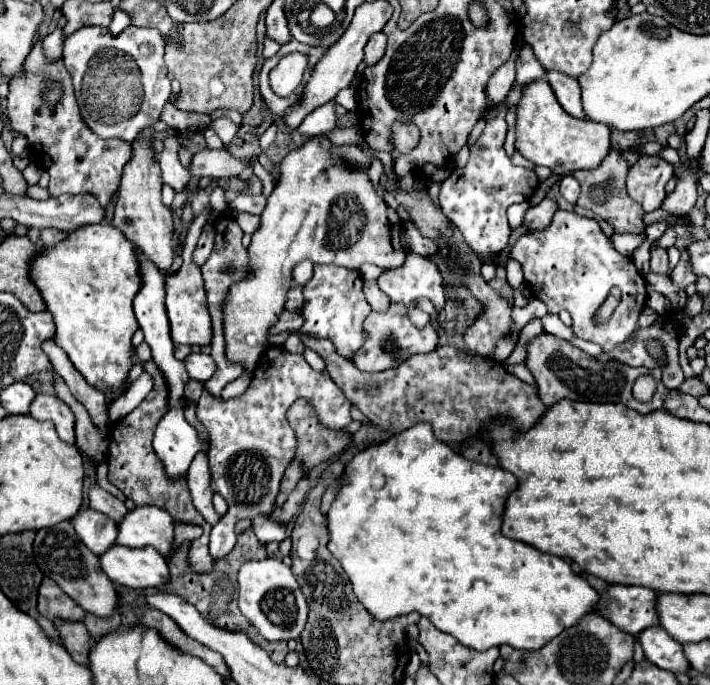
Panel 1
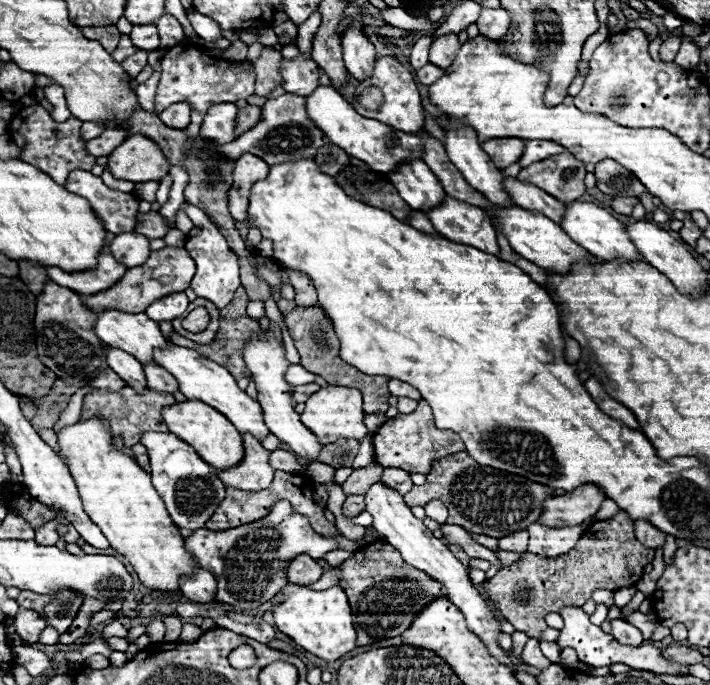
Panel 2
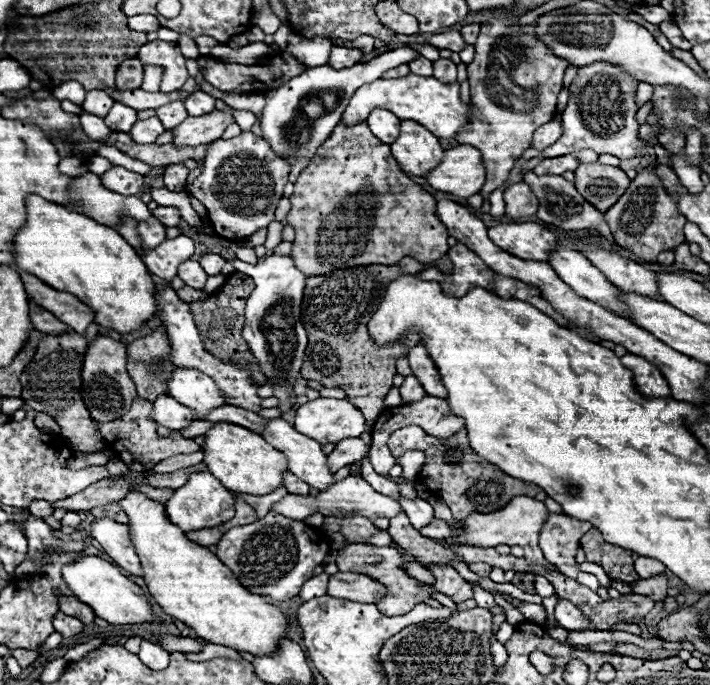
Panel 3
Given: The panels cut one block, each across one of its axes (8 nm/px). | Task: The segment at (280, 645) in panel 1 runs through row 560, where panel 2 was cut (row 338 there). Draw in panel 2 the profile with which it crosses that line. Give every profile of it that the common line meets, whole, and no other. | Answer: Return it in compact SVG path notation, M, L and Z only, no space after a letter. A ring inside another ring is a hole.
M240 286L240 288L236 290L236 296L232 298L232 302L230 302L226 308L222 308L222 314L220 314L220 330L218 330L214 342L210 342L210 344L196 344L196 342L192 342L192 340L188 340L188 338L176 334L176 332L170 334L170 342L176 344L176 346L184 346L184 348L192 348L192 350L200 352L200 354L206 356L208 360L214 360L214 362L218 362L220 366L228 368L228 372L230 372L236 380L240 380L240 378L248 376L248 368L244 366L244 360L242 360L244 342L246 342L246 338L250 338L252 334L260 332L258 320L252 320L252 318L246 314L246 304L248 304L248 296L246 296L246 290Z

